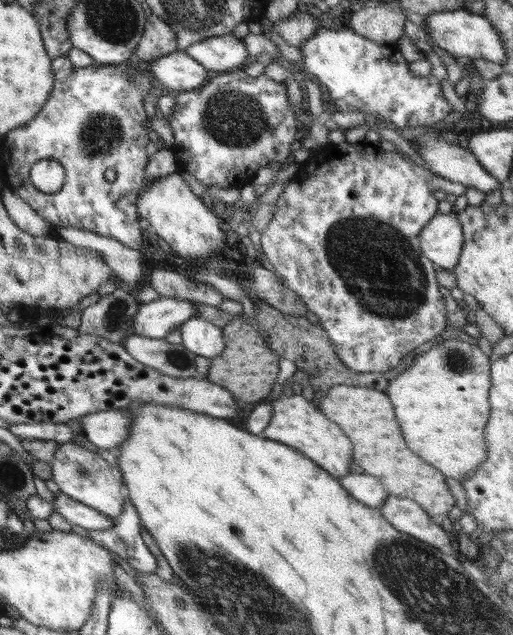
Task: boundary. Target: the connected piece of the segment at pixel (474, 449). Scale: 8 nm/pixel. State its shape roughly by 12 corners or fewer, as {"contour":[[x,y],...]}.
{"contour":[[460,338],[385,391],[413,453],[468,481],[487,459],[490,358]]}

